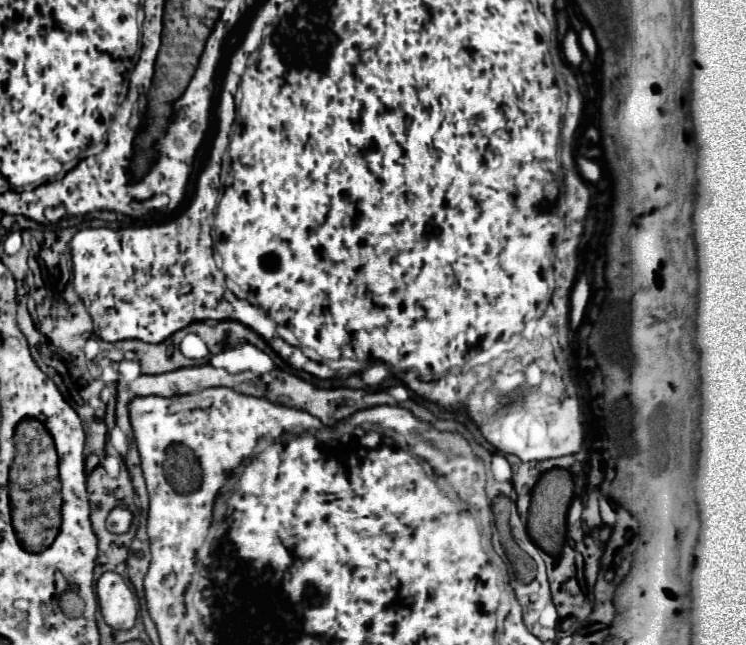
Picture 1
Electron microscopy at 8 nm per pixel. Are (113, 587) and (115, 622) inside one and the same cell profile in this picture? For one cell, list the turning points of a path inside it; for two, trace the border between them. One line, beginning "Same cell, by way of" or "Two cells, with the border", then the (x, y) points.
Same cell, by way of (114, 605)

